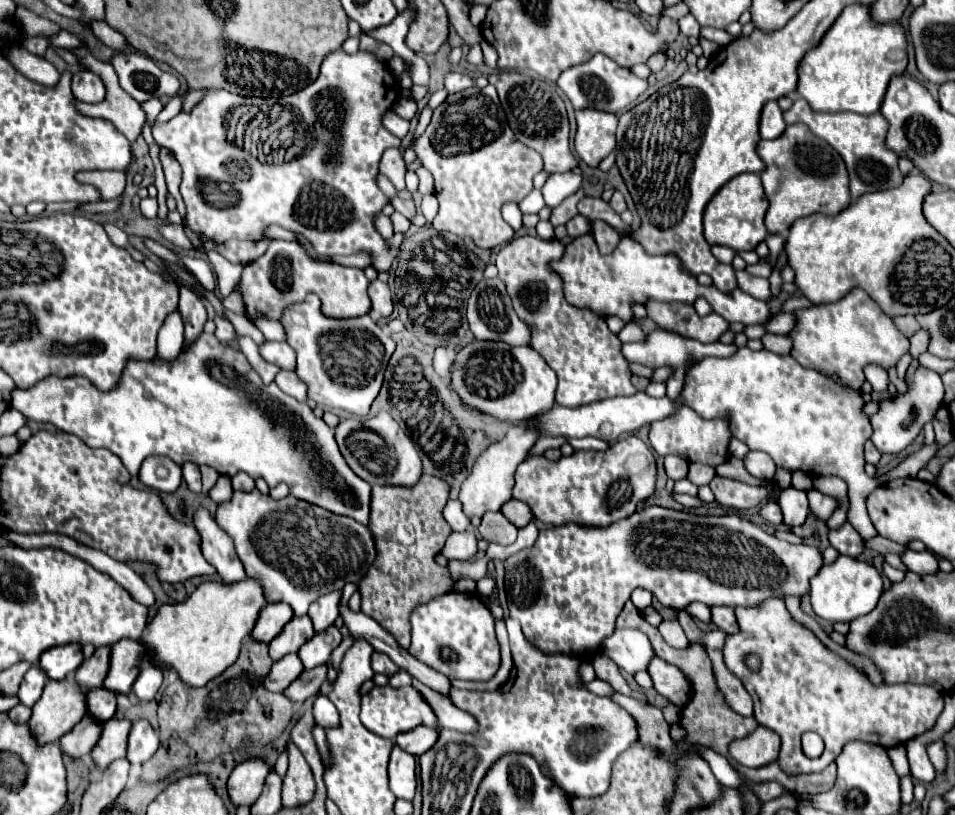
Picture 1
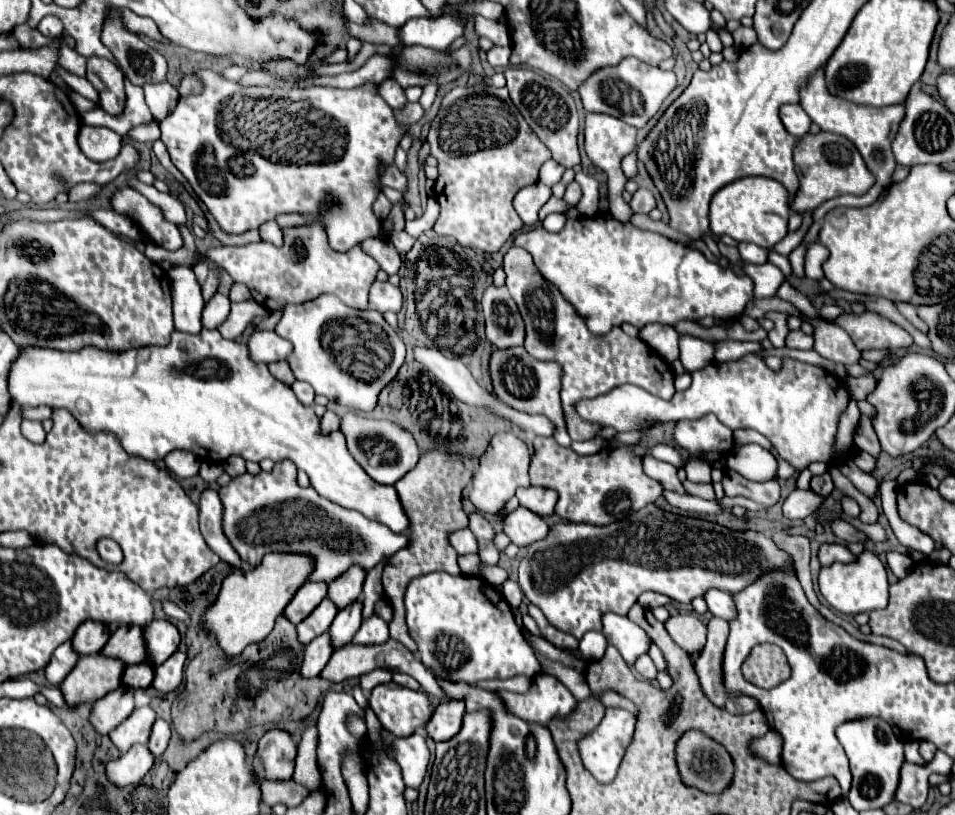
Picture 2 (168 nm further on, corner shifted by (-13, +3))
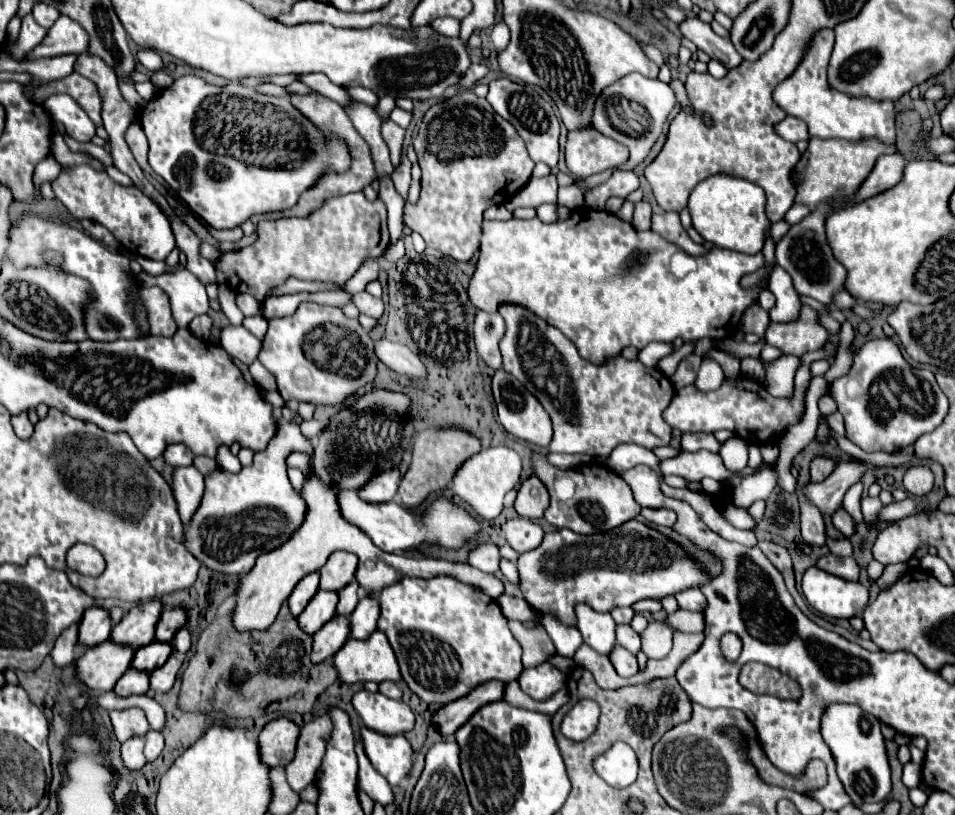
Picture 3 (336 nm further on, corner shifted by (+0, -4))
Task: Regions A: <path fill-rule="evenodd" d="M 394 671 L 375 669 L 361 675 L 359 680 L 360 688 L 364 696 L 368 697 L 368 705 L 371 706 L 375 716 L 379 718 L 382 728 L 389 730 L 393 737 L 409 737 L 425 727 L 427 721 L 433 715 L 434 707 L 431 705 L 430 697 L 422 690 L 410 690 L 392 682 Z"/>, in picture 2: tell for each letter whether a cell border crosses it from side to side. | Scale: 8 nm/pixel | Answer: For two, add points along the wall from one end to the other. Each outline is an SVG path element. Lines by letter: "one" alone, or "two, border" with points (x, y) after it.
A: two, border (391, 682), (380, 683), (369, 693), (368, 697)

